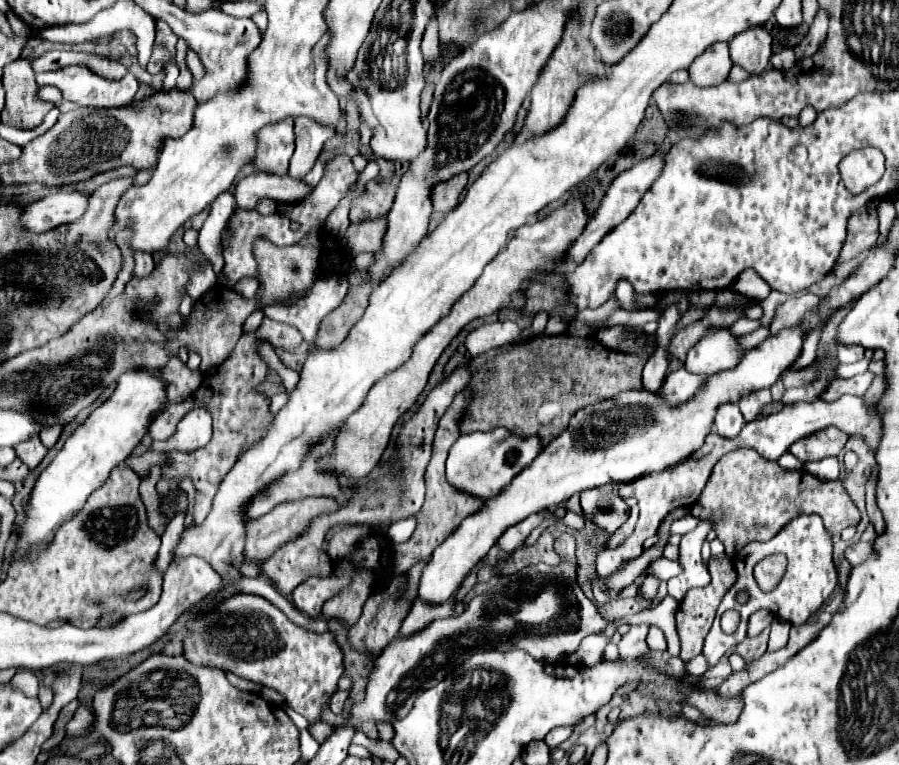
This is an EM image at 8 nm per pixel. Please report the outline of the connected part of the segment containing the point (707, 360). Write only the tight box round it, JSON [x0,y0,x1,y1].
[684,329,744,375]

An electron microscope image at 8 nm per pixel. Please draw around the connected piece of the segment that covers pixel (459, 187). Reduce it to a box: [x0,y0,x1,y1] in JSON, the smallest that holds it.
[432,173,468,215]

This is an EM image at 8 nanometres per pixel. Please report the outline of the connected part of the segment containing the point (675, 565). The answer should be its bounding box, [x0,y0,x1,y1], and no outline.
[646,557,682,581]

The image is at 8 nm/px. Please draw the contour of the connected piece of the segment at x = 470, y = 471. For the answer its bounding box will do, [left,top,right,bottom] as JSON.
[446,427,540,499]

